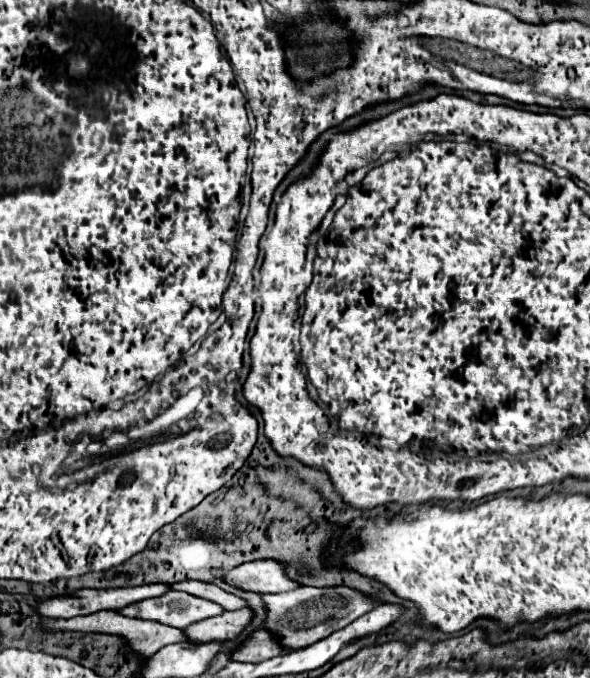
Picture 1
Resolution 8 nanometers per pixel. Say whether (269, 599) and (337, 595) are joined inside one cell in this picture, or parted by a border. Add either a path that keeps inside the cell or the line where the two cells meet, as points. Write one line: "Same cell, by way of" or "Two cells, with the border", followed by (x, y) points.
Same cell, by way of (303, 595)

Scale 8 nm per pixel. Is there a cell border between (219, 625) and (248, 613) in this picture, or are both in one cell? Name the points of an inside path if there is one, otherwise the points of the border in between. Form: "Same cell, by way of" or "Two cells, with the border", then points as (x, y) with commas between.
Same cell, by way of (229, 627)

